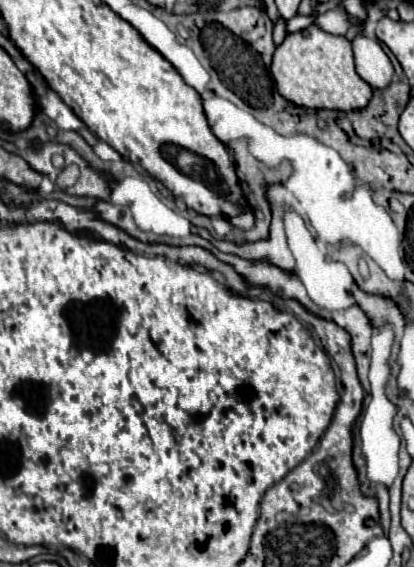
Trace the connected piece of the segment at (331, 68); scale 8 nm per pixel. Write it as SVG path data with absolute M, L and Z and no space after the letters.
M316 24L286 34L284 42L274 52L270 72L278 92L296 106L348 112L366 106L372 98L370 84L356 74L350 40L346 36L328 34Z

